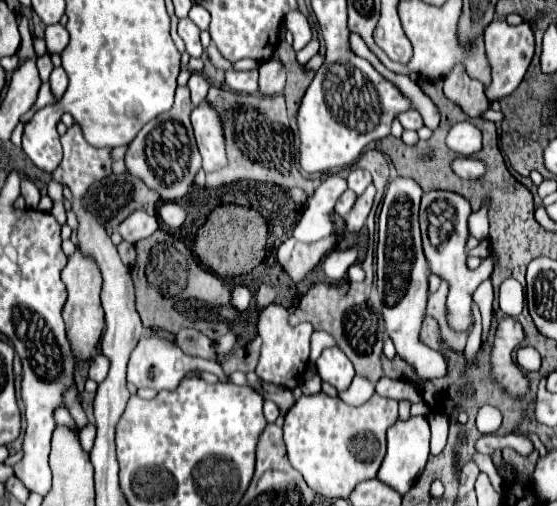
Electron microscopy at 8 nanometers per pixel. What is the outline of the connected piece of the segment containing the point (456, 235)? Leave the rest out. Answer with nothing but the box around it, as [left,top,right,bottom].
[419,190,489,330]

